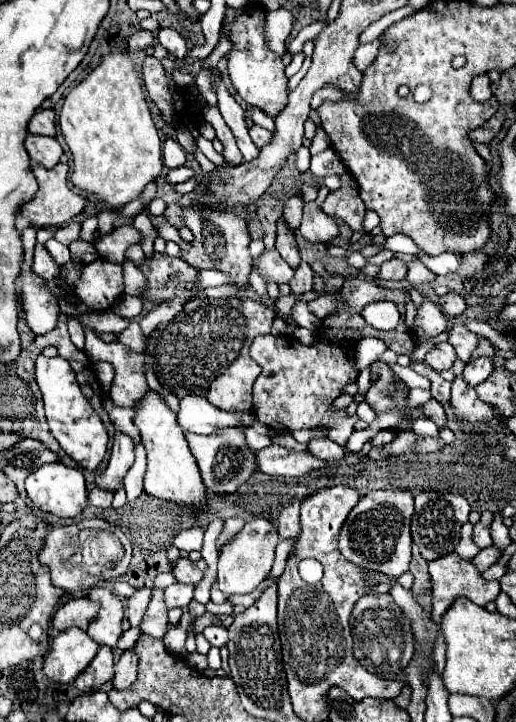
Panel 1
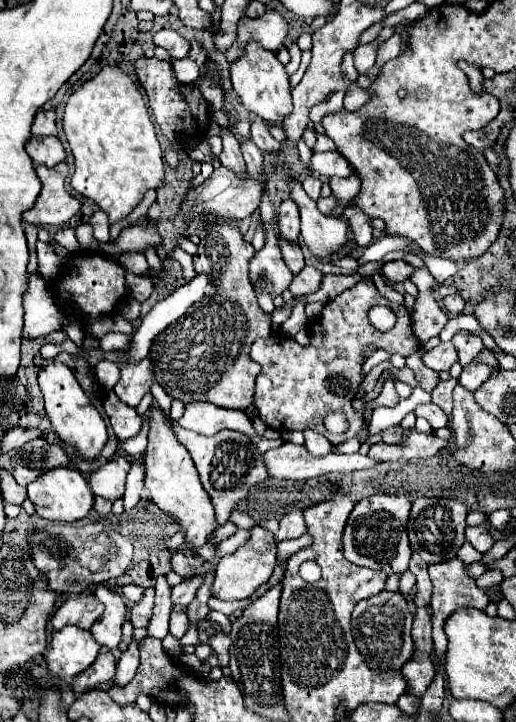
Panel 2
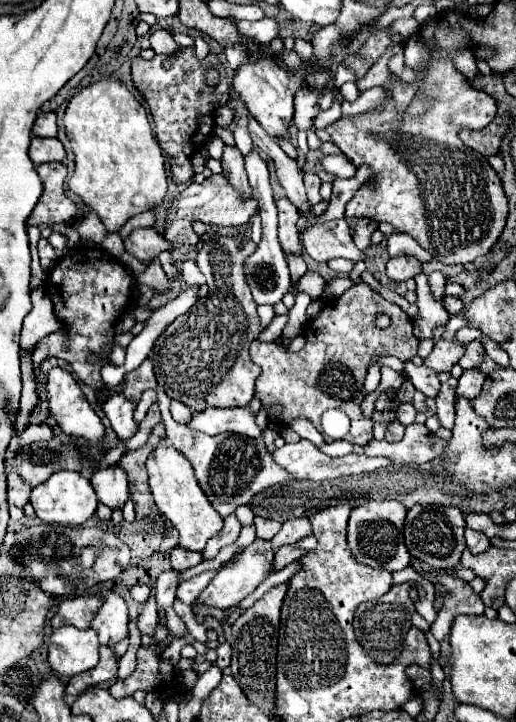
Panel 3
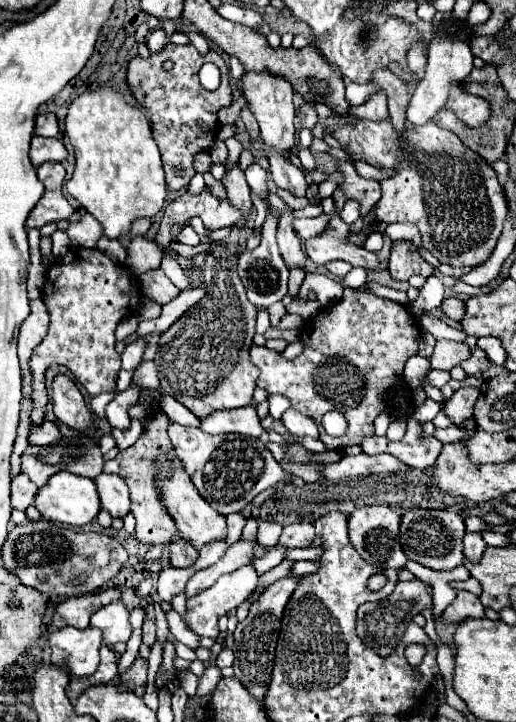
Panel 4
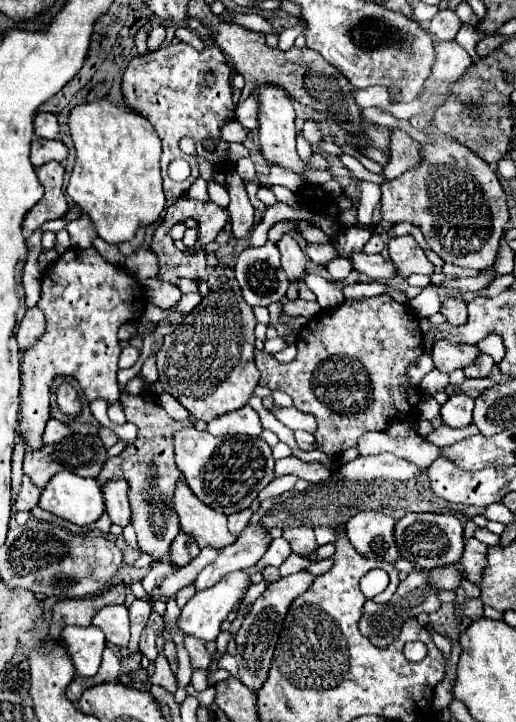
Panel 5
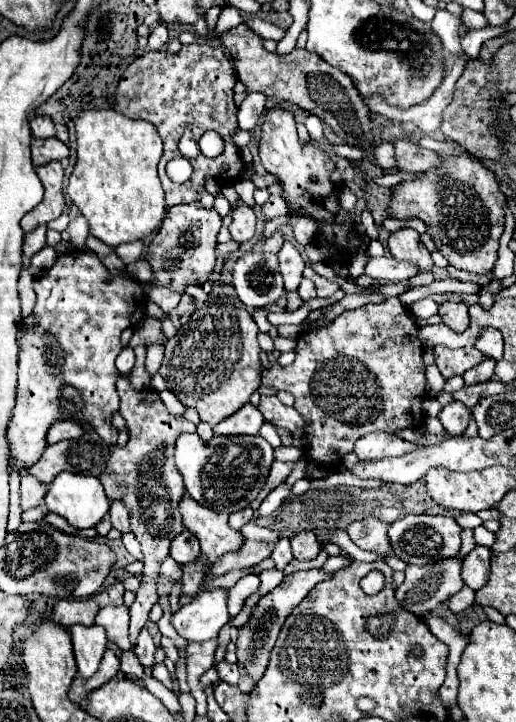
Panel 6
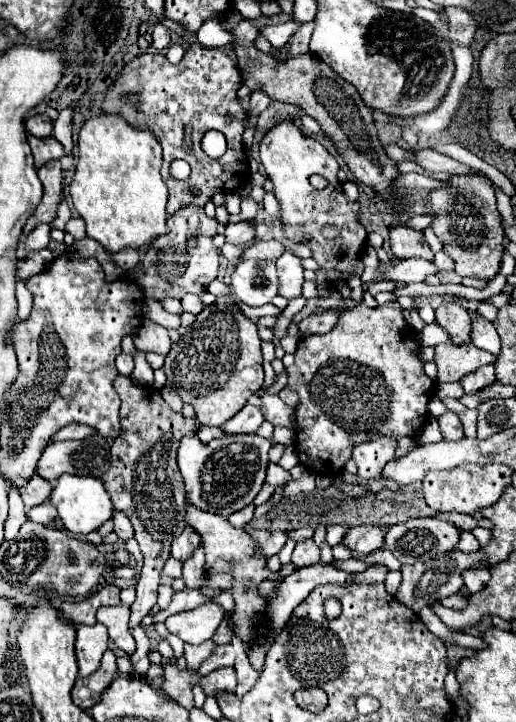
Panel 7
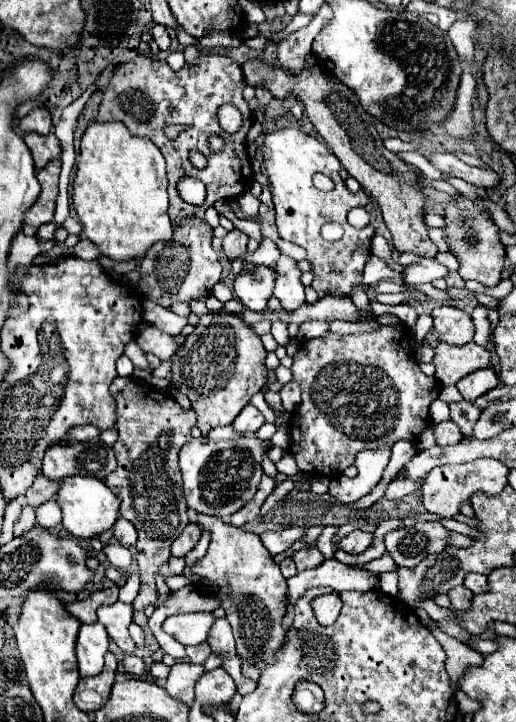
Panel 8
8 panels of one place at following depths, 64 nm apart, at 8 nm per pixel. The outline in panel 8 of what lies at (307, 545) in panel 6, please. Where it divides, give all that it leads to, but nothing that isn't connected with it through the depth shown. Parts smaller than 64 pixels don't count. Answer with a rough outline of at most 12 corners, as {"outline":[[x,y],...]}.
{"outline":[[318,548],[300,550],[292,556],[296,570],[316,568],[324,562]]}

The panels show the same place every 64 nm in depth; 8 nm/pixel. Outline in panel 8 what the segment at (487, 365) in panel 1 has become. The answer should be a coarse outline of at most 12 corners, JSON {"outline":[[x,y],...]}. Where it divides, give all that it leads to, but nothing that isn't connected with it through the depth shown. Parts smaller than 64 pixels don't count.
{"outline":[[450,422],[434,426],[438,446],[454,446],[462,440],[460,428]]}

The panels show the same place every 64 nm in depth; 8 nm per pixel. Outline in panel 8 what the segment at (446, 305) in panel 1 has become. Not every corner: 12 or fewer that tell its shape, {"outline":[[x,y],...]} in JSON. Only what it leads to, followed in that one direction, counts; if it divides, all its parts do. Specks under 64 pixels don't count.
{"outline":[[454,306],[432,310],[438,342],[468,344],[472,318]]}

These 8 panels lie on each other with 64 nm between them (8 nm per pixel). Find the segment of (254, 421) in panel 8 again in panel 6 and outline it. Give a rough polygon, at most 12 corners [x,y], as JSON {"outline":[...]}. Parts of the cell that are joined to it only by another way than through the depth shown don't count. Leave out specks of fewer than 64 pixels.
{"outline":[[252,404],[214,426],[214,434],[258,434],[264,418]]}

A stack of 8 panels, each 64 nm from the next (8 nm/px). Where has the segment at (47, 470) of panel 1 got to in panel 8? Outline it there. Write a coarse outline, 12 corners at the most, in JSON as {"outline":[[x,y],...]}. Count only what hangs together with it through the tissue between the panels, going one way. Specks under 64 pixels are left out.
{"outline":[[62,480],[56,500],[76,538],[118,520],[118,496],[102,480]]}

